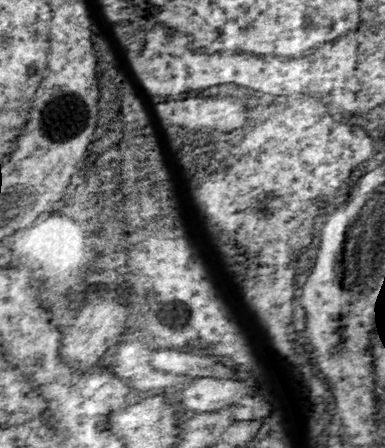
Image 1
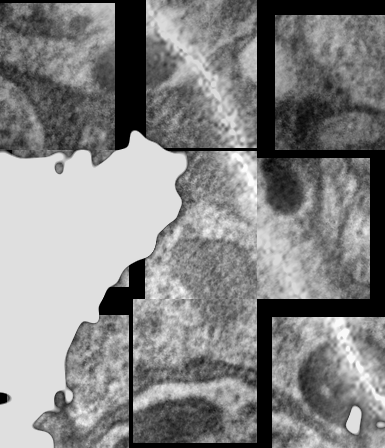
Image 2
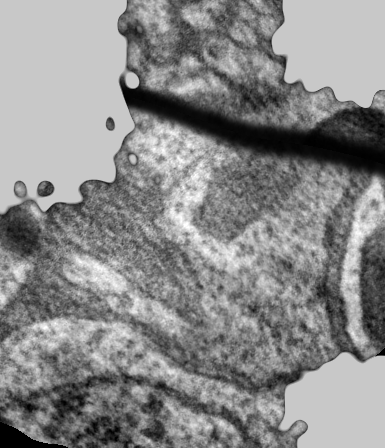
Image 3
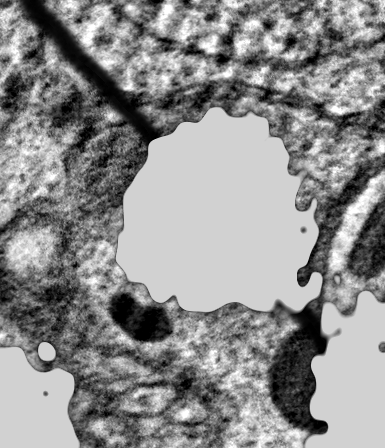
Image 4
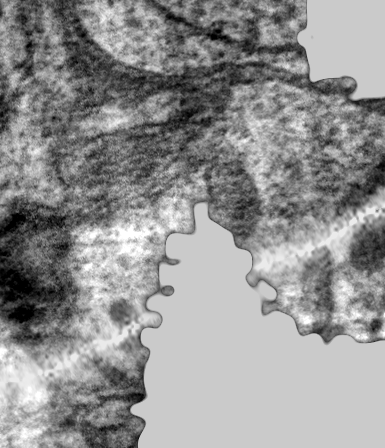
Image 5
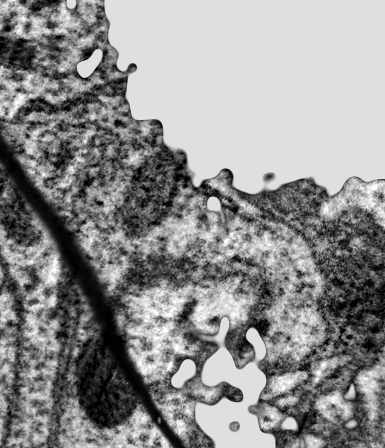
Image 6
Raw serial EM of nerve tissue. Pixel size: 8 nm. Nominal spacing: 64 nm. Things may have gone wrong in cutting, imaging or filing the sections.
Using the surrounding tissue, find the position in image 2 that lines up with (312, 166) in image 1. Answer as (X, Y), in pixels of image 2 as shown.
(110, 377)

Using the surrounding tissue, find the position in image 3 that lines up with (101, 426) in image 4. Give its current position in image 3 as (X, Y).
(188, 11)

